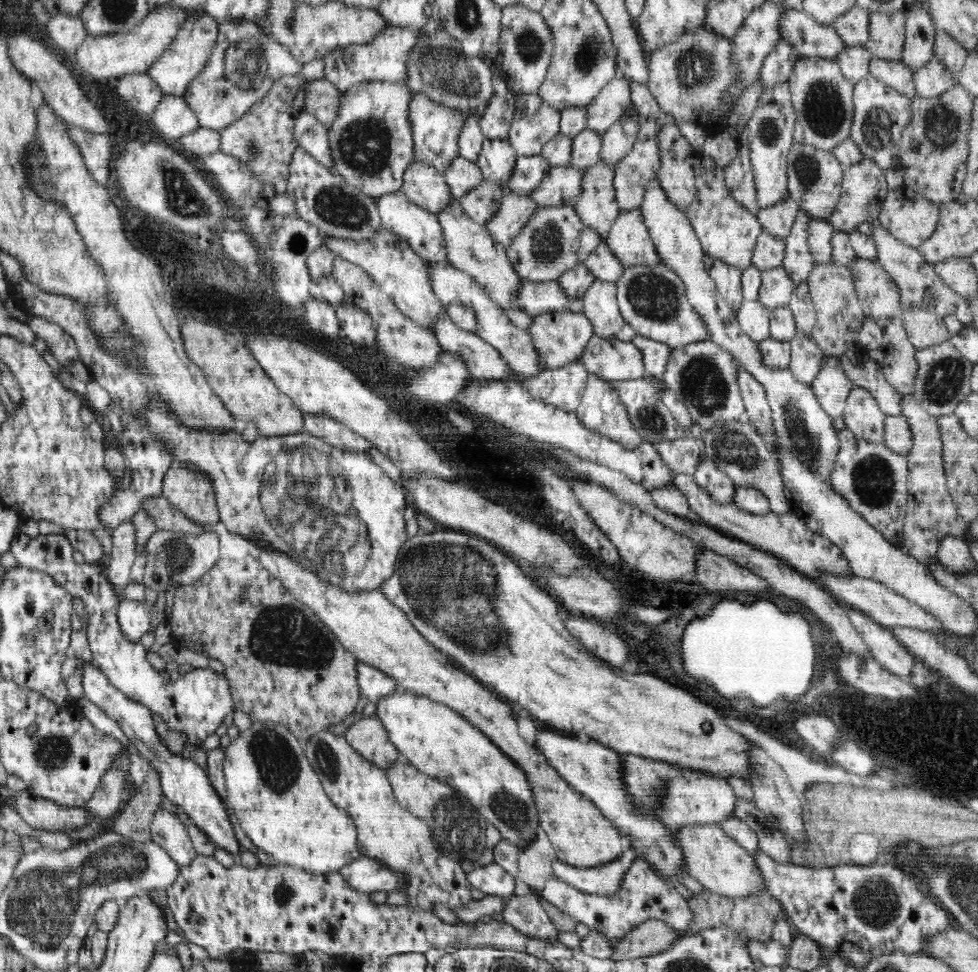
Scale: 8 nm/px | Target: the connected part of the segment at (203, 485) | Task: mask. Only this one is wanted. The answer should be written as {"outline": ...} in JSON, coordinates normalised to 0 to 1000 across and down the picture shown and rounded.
{"outline":[[[177,473],[166,495],[165,509],[198,539],[218,541],[225,535],[220,502],[214,490]]]}

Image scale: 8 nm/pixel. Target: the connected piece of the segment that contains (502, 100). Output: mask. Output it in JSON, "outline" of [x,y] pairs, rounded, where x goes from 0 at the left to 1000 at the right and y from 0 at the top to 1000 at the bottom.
{"outline":[[[519,93],[505,96],[495,113],[488,118],[491,132],[497,143],[519,143],[525,122],[527,96]]]}

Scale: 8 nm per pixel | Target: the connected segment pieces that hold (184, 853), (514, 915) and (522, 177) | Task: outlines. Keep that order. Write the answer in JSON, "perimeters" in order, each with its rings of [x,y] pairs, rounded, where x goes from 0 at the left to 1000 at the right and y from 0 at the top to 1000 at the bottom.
{"perimeters":[[[[163,831],[155,840],[154,862],[180,886],[182,891],[190,891],[202,879],[197,871],[192,855],[178,837]]],[[[550,918],[538,922],[524,920],[524,922],[515,924],[517,932],[513,934],[511,945],[542,965],[548,965],[552,968],[572,969],[572,957],[569,955],[569,952],[562,948],[562,943],[560,943],[559,938],[555,935],[552,928],[553,923]]],[[[552,158],[546,160],[529,160],[524,183],[512,191],[515,201],[544,199],[552,187],[556,187],[556,180],[562,179],[560,166]]]]}

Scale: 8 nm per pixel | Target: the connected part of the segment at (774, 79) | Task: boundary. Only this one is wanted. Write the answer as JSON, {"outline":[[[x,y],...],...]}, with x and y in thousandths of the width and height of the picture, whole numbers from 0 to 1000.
{"outline":[[[798,41],[783,58],[776,74],[776,84],[779,93],[789,93],[801,84],[805,84],[810,78],[811,70],[816,62],[817,56],[812,51],[813,47]]]}

